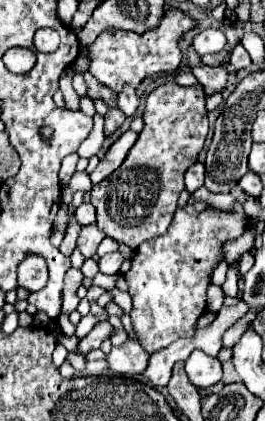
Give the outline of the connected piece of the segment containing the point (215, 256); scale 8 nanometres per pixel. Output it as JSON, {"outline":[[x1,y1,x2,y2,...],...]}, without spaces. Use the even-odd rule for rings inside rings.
{"outline":[[243,193,237,199,233,213,211,207,197,213,193,205,179,207,167,233,141,243,141,247,133,253,131,269,125,273,125,281,129,285,129,295,133,297,133,329,147,353,155,353,173,341,195,333,195,323,205,311,205,291,211,281,211,273,223,259,221,243,241,237,249,225,247,215,243,213,245,197,247,195]]}

